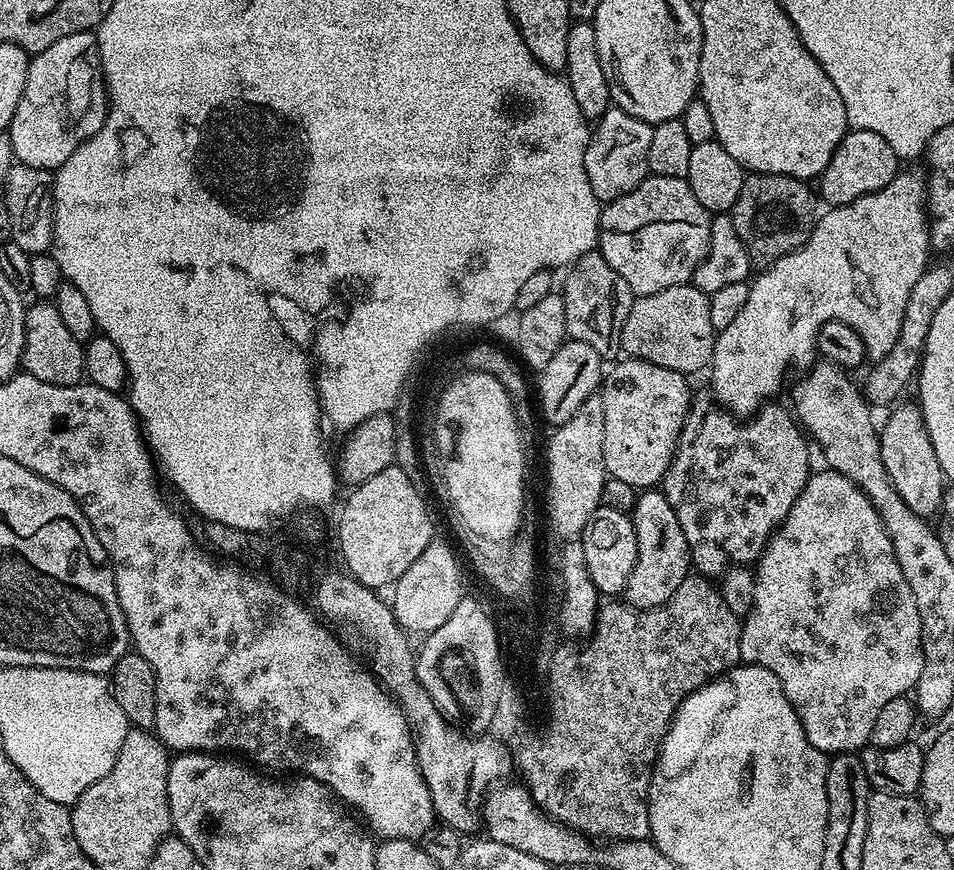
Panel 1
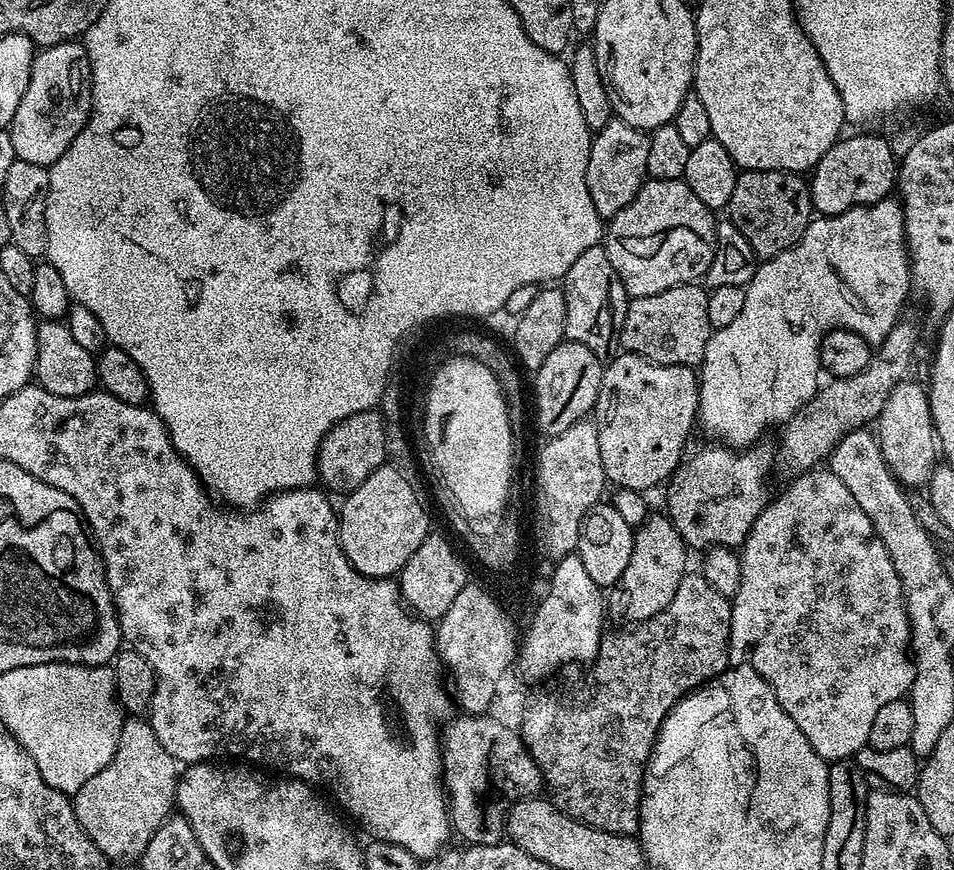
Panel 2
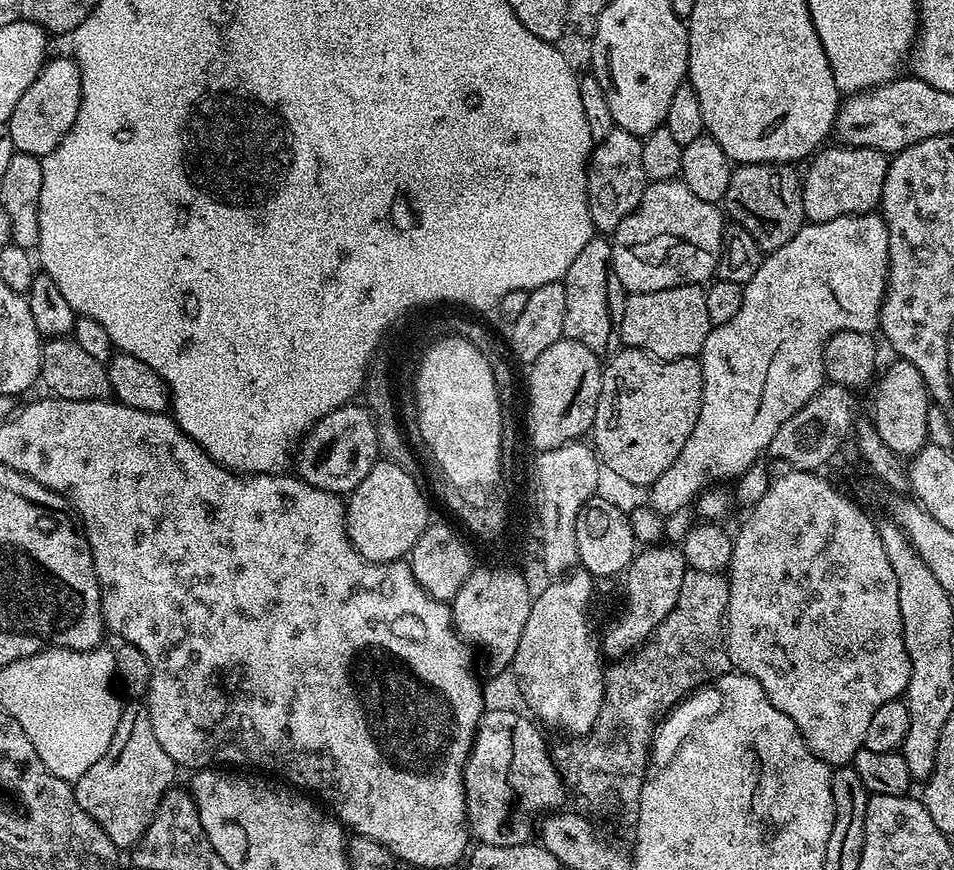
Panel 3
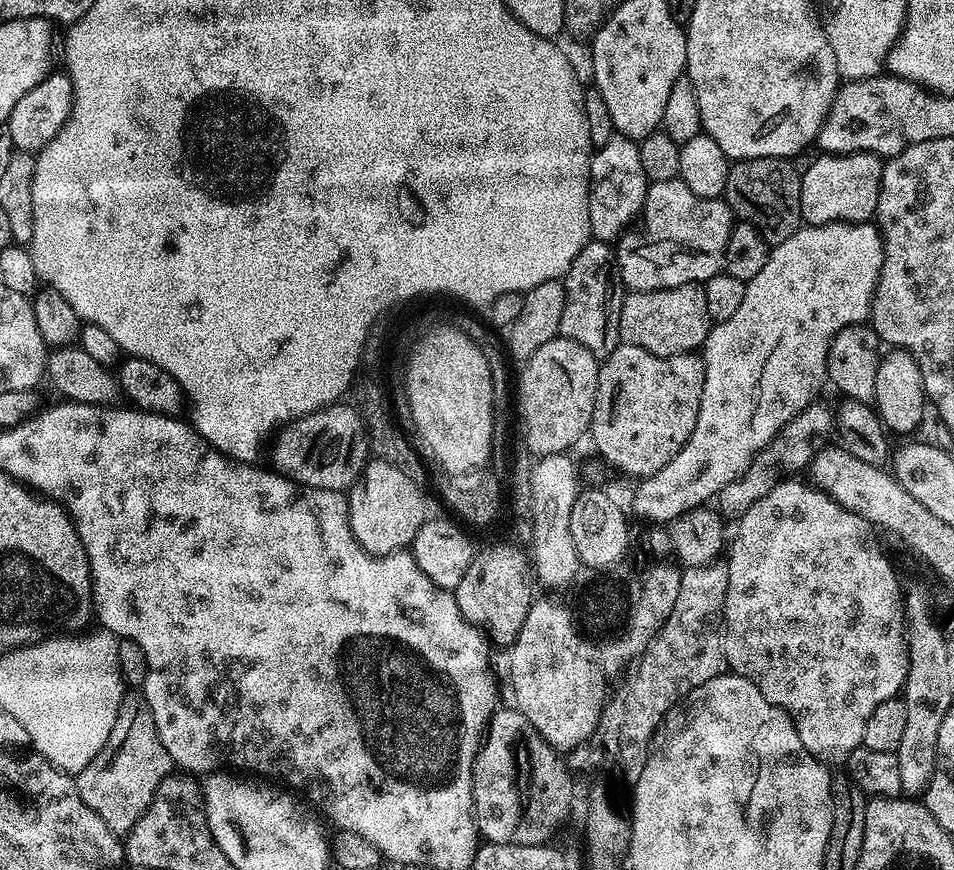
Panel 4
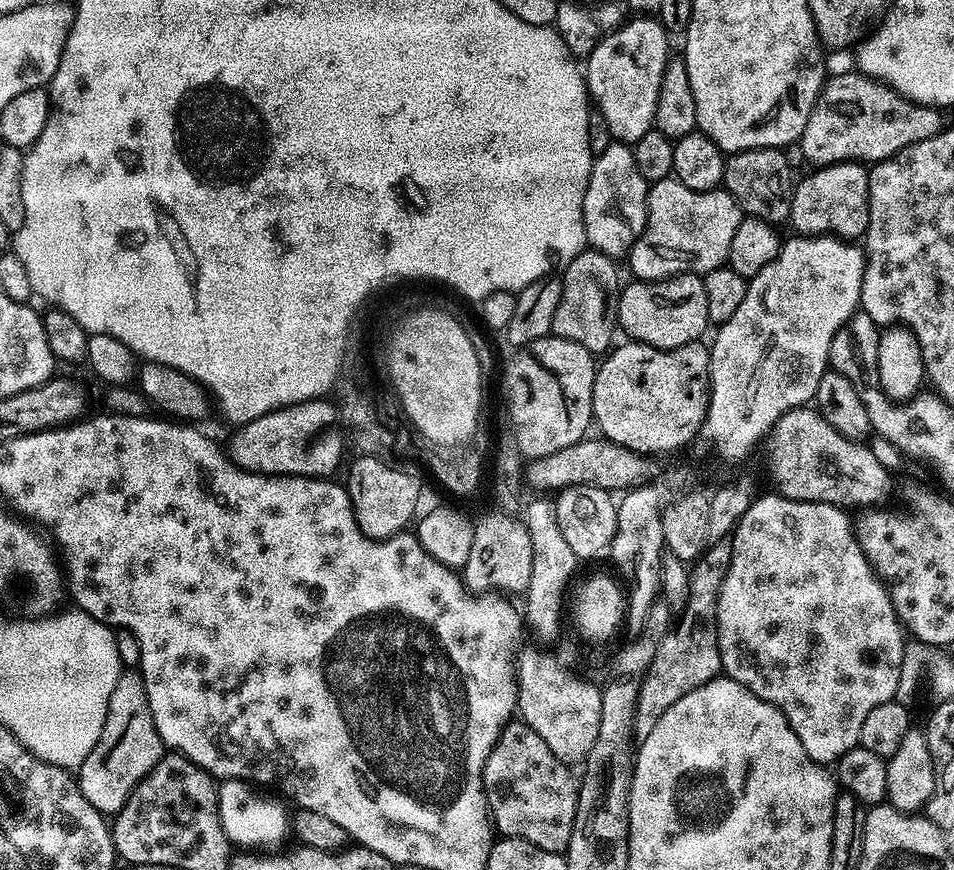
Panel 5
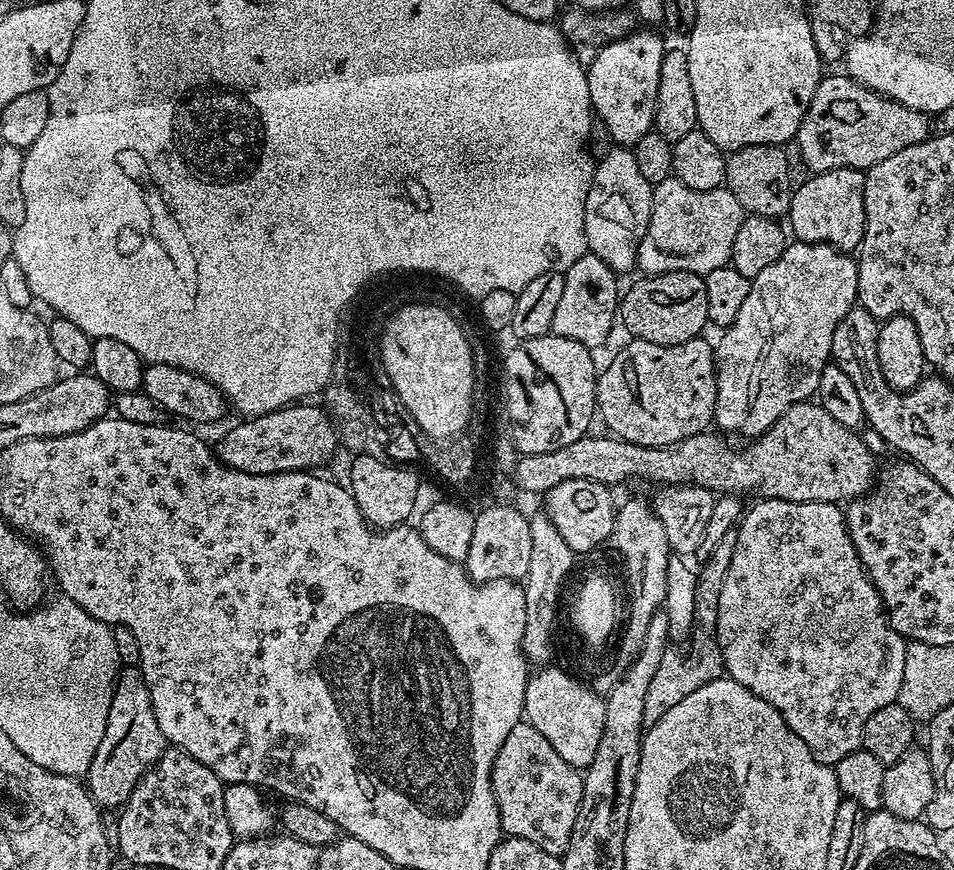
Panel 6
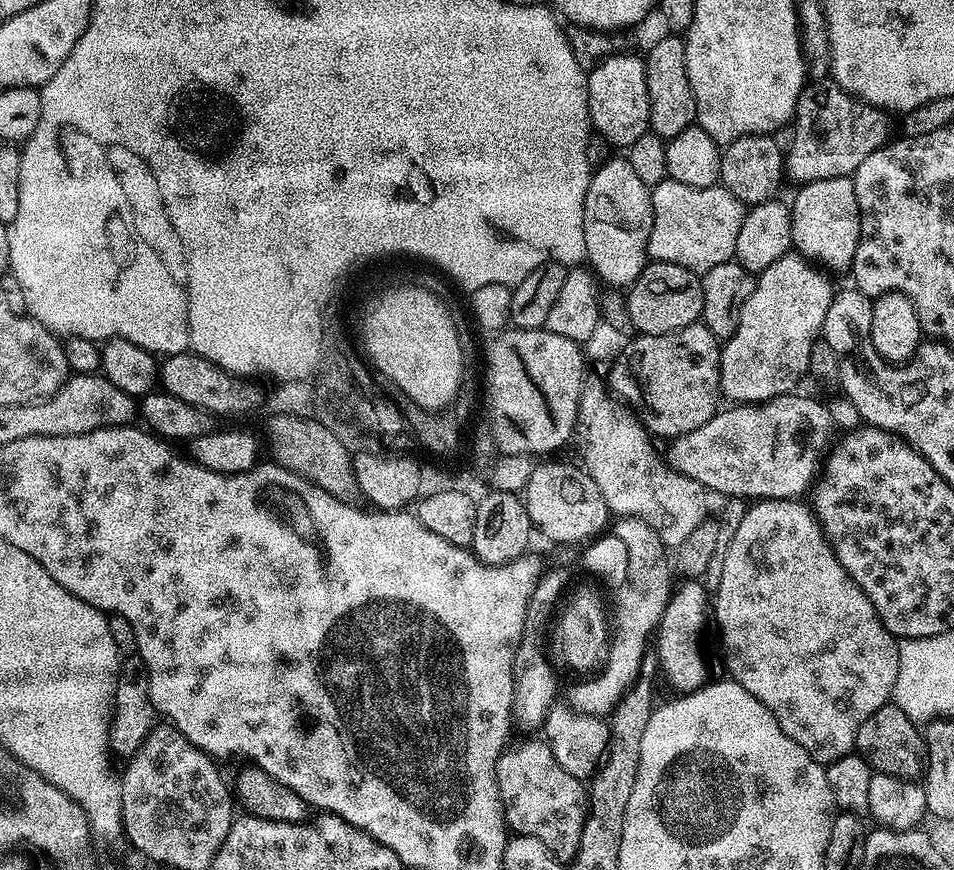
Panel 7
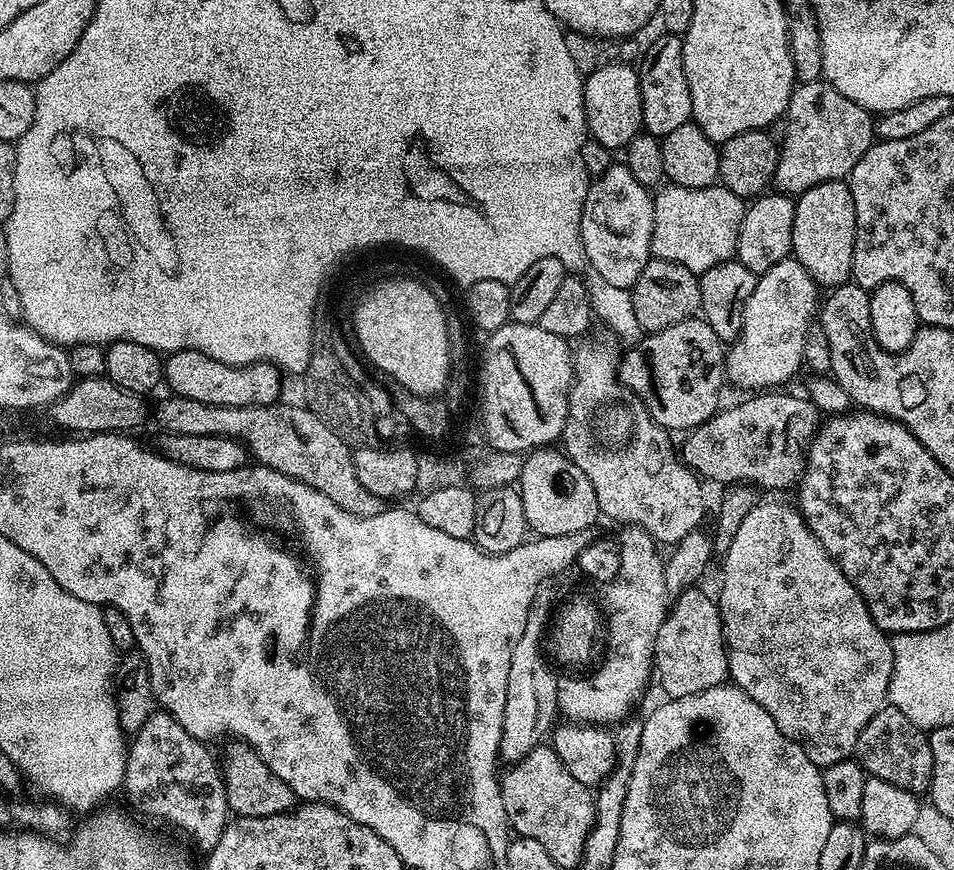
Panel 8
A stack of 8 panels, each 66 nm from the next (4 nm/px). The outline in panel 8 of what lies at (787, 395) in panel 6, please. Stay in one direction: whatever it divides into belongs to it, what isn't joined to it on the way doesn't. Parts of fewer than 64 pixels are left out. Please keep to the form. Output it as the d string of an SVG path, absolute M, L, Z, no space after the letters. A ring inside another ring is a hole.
M789 258L770 266L770 270L759 273L754 294L746 302L742 330L737 340L731 341L726 352L726 376L740 388L748 390L776 390L795 374L804 364L804 347L808 327L818 312L818 285L808 271L797 260Z

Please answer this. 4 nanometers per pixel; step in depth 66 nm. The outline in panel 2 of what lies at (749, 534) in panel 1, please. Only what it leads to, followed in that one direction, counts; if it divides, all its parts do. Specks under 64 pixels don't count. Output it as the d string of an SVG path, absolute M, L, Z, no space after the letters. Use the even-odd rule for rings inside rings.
M712 442L709 448L700 448L692 457L689 455L675 471L667 485L666 514L689 549L707 550L719 546L736 550L743 545L754 522L758 522L762 510L770 503L768 475L772 472L772 448L764 443L757 442L750 448L737 450L720 442Z

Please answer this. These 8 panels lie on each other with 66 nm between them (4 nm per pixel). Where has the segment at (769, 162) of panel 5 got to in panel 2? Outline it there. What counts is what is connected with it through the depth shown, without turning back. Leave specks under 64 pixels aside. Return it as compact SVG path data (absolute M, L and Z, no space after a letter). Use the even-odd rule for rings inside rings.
M778 170L741 171L734 182L734 194L726 209L734 226L746 234L757 257L777 256L802 238L808 221L813 219L812 194L803 175Z

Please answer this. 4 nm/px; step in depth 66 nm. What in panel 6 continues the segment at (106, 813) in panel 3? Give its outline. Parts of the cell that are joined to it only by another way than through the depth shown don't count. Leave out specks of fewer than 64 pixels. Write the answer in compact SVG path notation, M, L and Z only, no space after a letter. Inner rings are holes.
M139 666L119 669L112 685L110 714L106 718L106 734L94 750L94 758L88 767L86 787L101 809L119 809L127 802L134 786L145 772L166 751L166 741L154 718L154 706L150 702L150 690Z

